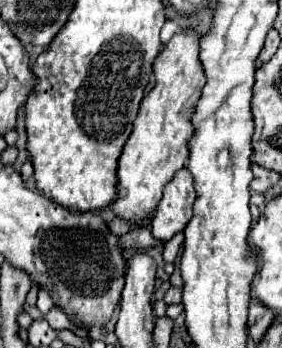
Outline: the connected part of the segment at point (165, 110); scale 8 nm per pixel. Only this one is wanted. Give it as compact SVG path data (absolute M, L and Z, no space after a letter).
M186 29L174 35L154 61L156 87L142 99L134 129L118 161L118 197L110 209L122 219L138 223L146 215L152 215L162 199L164 185L188 163L188 141L194 133L190 115L194 113L194 103L202 97L200 93L206 83L198 59L200 39L202 35L196 29Z

